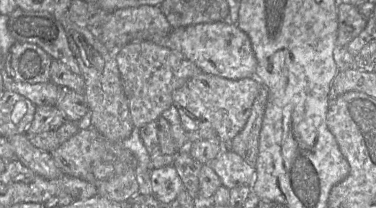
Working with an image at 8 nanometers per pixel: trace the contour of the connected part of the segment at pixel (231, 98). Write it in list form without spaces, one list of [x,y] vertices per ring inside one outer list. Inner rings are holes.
[[[205,72],[194,76],[172,94],[182,127],[190,143],[209,140],[228,148],[231,140],[244,128],[251,114],[253,102],[261,87],[256,77],[232,80]]]

